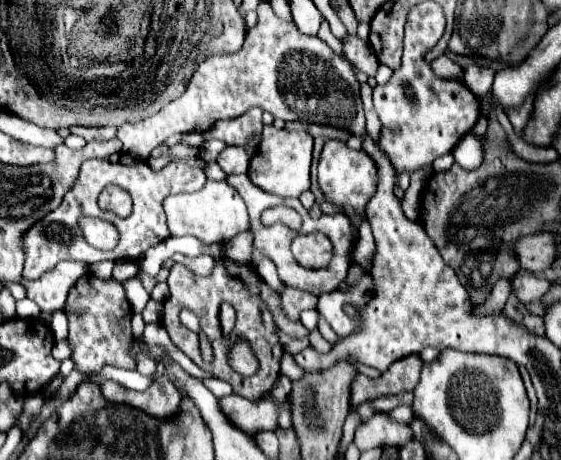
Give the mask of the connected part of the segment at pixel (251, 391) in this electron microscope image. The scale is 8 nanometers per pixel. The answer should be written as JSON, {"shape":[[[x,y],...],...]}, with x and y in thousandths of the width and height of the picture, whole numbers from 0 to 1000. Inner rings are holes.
{"shape":[[[383,559],[383,580],[373,598],[358,602],[344,589],[337,589],[330,576],[323,572],[312,572],[301,589],[301,646],[294,654],[294,672],[291,672],[291,693],[287,693],[287,707],[298,715],[305,741],[344,785],[351,789],[362,807],[369,811],[380,811],[387,824],[398,824],[405,828],[419,854],[426,854],[430,863],[458,876],[476,850],[483,850],[487,833],[494,828],[497,820],[497,793],[501,793],[501,776],[504,776],[504,763],[501,763],[501,746],[497,746],[497,733],[494,733],[494,720],[497,711],[490,707],[490,693],[487,693],[487,680],[480,676],[480,667],[472,663],[472,654],[465,650],[465,620],[472,615],[465,607],[465,598],[444,576],[444,572],[426,572],[412,559]],[[398,654],[419,654],[419,676],[422,676],[422,702],[419,702],[419,720],[412,724],[415,737],[419,728],[433,728],[444,737],[447,754],[458,763],[465,789],[469,789],[469,807],[462,807],[455,820],[430,820],[422,815],[408,793],[405,793],[405,754],[415,746],[415,737],[405,737],[405,728],[394,720],[394,698],[390,698],[390,667]],[[333,667],[340,672],[351,689],[355,689],[355,707],[358,707],[358,724],[365,724],[373,737],[376,737],[376,750],[380,750],[380,763],[383,763],[383,785],[380,789],[362,789],[358,780],[358,767],[355,767],[355,724],[348,720],[337,720],[330,707],[323,707],[319,698],[319,676]],[[480,733],[494,733],[494,772],[490,772],[490,750],[483,741],[476,741]]]}

